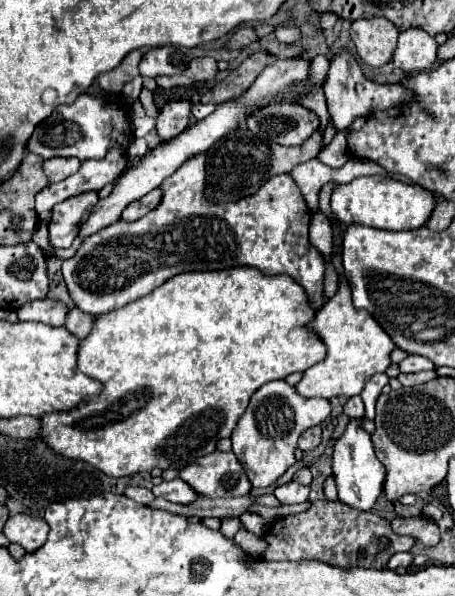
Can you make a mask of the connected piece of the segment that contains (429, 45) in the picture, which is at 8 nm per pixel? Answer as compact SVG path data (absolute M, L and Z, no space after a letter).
M409 28L399 34L399 44L393 54L393 64L405 74L429 70L437 58L439 44L435 38L425 36L419 28Z

